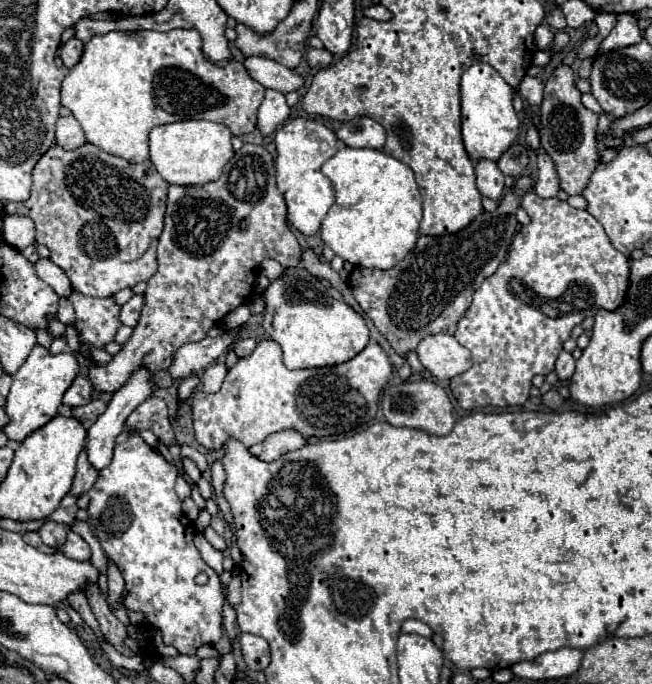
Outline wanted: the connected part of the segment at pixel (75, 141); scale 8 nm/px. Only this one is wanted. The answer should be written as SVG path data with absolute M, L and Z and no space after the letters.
M72 115L60 117L56 123L56 145L60 145L66 151L74 151L82 147L84 143L86 139L84 139L84 131L80 123Z

